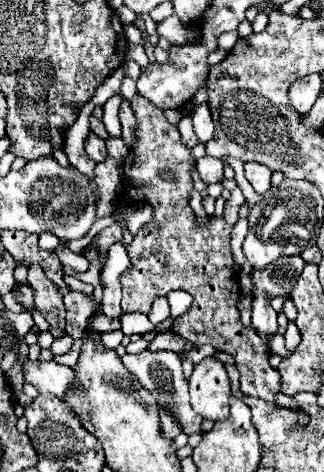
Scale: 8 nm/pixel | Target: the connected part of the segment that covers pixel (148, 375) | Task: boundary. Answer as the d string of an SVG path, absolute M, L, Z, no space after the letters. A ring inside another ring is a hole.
M143 350L139 354L125 354L123 356L123 364L141 382L141 386L155 396L155 400L159 404L159 410L169 412L181 424L181 430L187 436L203 434L203 430L201 430L203 418L191 408L187 378L183 376L183 366L181 366L179 354L175 354L175 352L151 352L151 350Z

